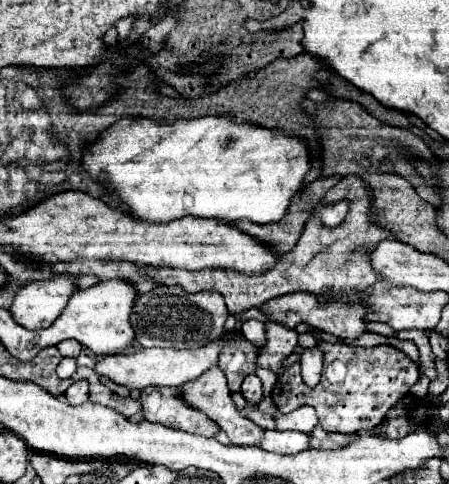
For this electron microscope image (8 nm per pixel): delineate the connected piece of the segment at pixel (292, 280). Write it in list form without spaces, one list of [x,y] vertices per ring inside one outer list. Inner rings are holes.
[[[347,175],[341,177],[341,181],[331,187],[323,201],[337,203],[341,199],[353,201],[349,207],[349,215],[343,219],[339,227],[325,227],[323,223],[317,223],[317,219],[309,219],[305,223],[303,235],[299,243],[295,245],[293,251],[285,253],[281,257],[279,265],[273,267],[271,271],[255,277],[245,277],[237,271],[231,269],[205,269],[205,271],[187,271],[187,269],[169,269],[169,267],[157,267],[149,269],[151,277],[157,283],[163,285],[181,285],[189,293],[199,293],[199,291],[219,291],[225,297],[229,313],[243,313],[251,307],[259,307],[269,299],[277,299],[287,293],[295,291],[305,291],[305,293],[315,293],[315,295],[327,295],[333,299],[345,297],[347,301],[361,295],[365,287],[373,285],[377,281],[375,271],[369,267],[369,259],[365,257],[367,251],[371,251],[379,241],[387,237],[395,237],[389,229],[377,225],[371,221],[373,217],[373,191],[369,189],[369,183],[361,179],[361,175]]]

